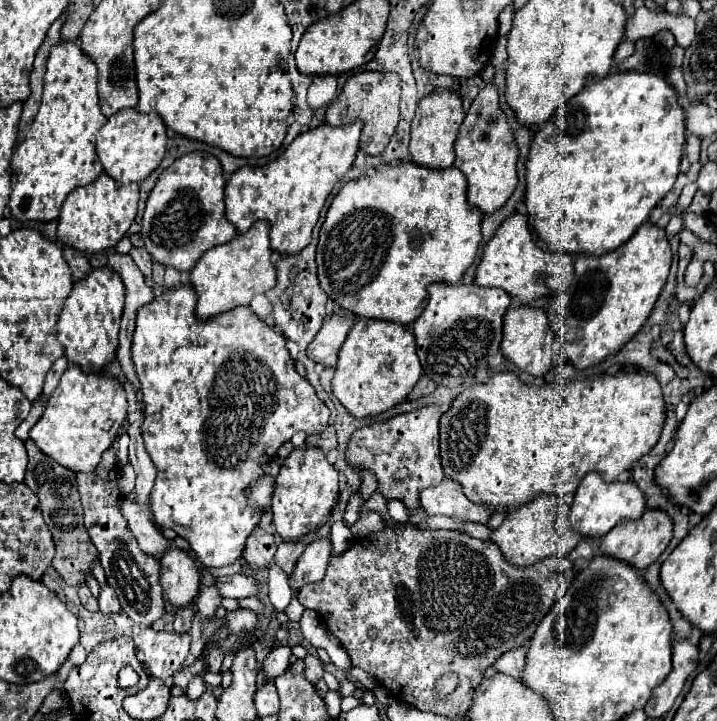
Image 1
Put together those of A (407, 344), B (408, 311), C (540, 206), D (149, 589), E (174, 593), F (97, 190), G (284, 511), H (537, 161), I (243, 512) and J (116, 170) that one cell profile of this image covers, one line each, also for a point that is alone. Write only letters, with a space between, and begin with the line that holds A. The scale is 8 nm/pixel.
A
B
C H
D
E
F
G
I
J

